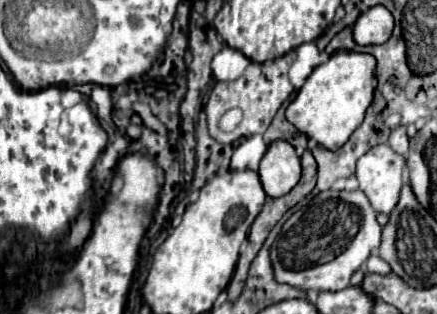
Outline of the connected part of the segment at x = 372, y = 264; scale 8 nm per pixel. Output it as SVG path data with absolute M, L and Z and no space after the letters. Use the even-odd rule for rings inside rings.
M373 253L365 261L365 269L367 269L367 273L377 273L377 275L389 275L391 273L391 267L377 253Z

